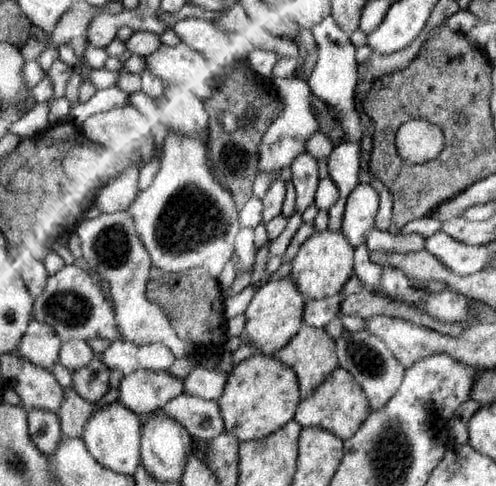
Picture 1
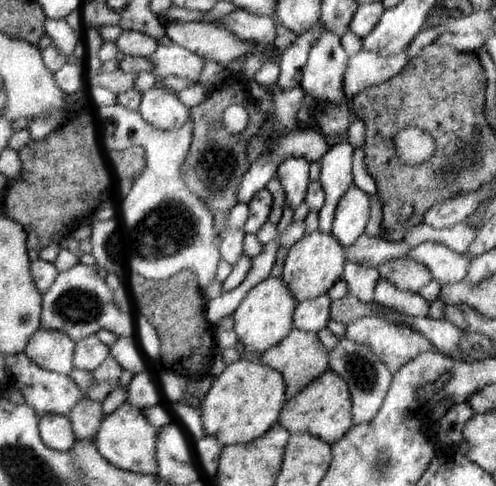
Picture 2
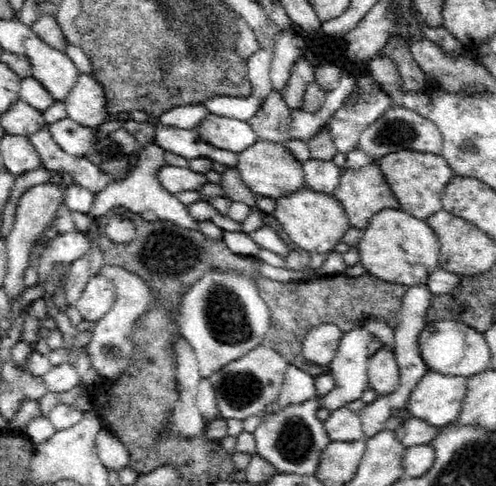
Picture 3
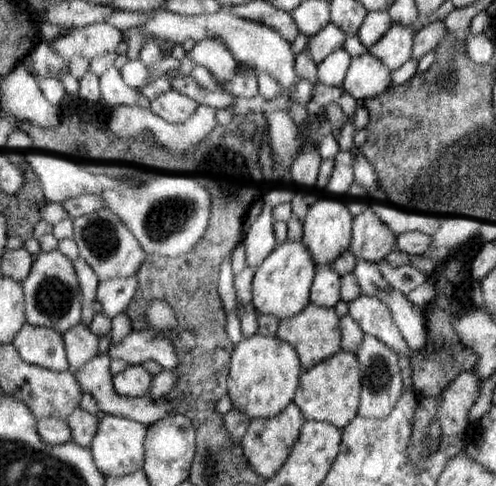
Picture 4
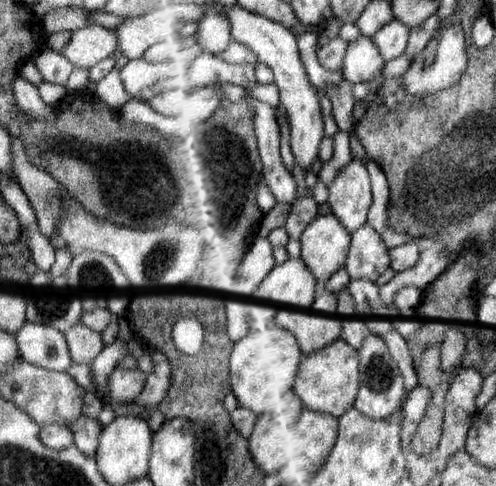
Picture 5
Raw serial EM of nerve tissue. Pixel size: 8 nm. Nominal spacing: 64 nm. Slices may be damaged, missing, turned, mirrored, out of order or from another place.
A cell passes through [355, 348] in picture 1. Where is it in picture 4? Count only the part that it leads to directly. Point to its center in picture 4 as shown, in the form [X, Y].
[382, 385]

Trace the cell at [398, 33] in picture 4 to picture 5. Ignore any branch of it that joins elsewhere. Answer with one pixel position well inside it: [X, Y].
[393, 40]

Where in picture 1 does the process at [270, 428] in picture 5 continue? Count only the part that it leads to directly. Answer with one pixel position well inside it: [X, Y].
[268, 466]

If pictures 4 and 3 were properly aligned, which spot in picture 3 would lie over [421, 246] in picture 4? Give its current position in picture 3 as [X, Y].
[283, 74]

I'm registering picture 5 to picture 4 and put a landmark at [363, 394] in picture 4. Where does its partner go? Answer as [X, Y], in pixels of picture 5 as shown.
[361, 385]

